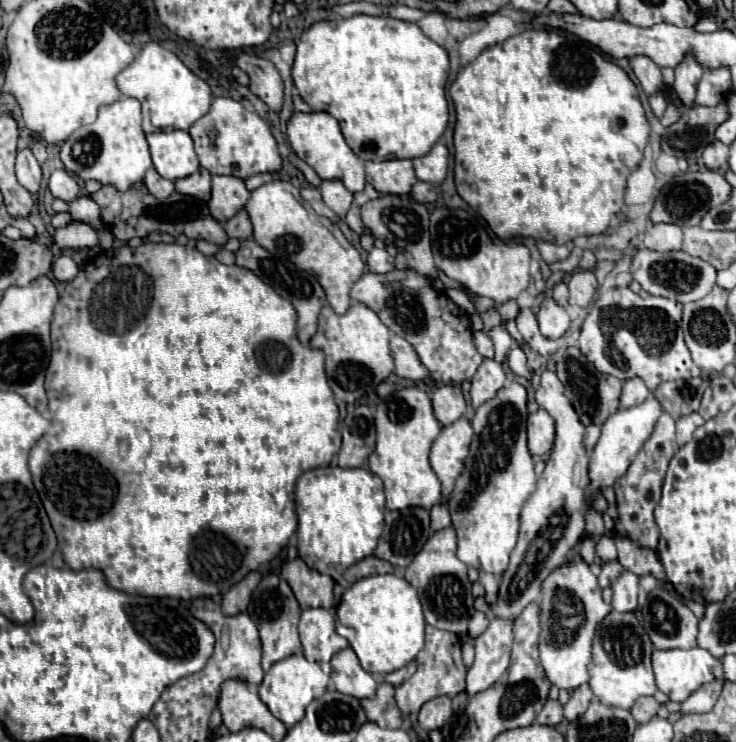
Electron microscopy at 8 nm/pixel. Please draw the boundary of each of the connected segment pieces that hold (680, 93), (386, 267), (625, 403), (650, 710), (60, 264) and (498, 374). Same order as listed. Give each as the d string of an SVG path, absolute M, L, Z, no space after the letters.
M685 56L685 60L675 68L675 86L673 90L677 92L677 98L681 106L691 108L695 104L695 92L697 92L697 82L703 74L701 64L693 56Z
M373 248L367 256L367 266L375 274L385 274L385 272L391 272L395 268L393 256L385 248Z
M631 378L627 382L623 382L623 392L621 392L621 408L631 408L641 404L643 400L649 398L649 390L643 384L643 380L639 378Z
M643 696L639 698L633 708L631 708L631 714L635 716L637 724L645 724L649 722L653 716L657 716L657 710L659 710L659 702L653 698L653 696Z
M67 254L59 256L53 262L53 274L55 274L57 280L73 280L77 276L77 272L79 272L77 262L71 256L67 256Z
M485 358L477 368L477 374L471 380L471 404L479 408L479 404L487 402L495 392L505 384L505 370L503 364Z

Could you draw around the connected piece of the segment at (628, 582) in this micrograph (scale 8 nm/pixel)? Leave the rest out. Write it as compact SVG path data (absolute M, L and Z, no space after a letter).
M623 572L617 582L613 582L613 602L617 612L635 612L639 594L639 576L633 572Z

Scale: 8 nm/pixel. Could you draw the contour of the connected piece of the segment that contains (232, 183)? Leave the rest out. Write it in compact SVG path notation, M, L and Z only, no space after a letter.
M213 176L213 190L209 200L209 210L219 224L233 218L249 200L249 190L245 182L237 176Z

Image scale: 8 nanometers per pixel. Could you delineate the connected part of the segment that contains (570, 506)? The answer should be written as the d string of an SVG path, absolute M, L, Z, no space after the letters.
M545 370L541 374L541 384L537 388L535 398L537 404L555 418L557 438L547 460L545 472L537 482L537 490L529 496L521 510L519 540L511 552L511 562L503 574L497 600L491 604L493 616L501 620L515 620L527 604L539 600L543 580L551 574L551 570L565 562L565 558L577 546L579 538L585 534L583 490L589 482L589 454L583 448L585 426L579 424L579 416L575 416L575 410L571 408L571 404L567 404L567 398L563 396L563 386L559 384L555 372Z

